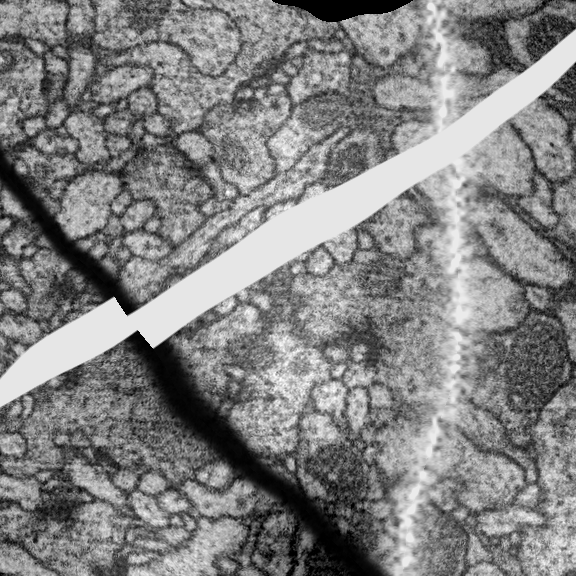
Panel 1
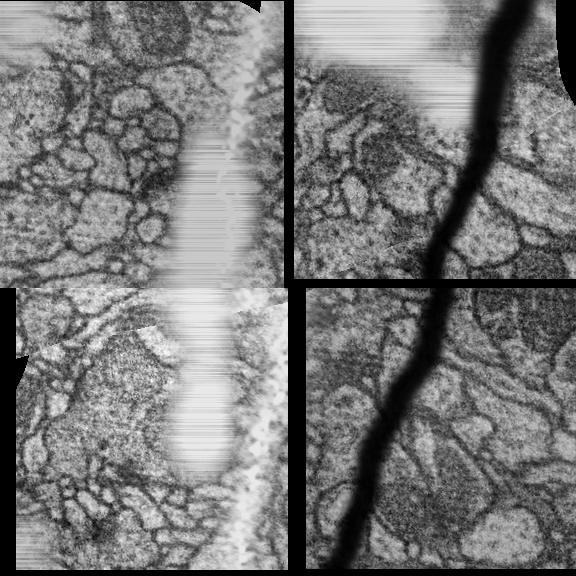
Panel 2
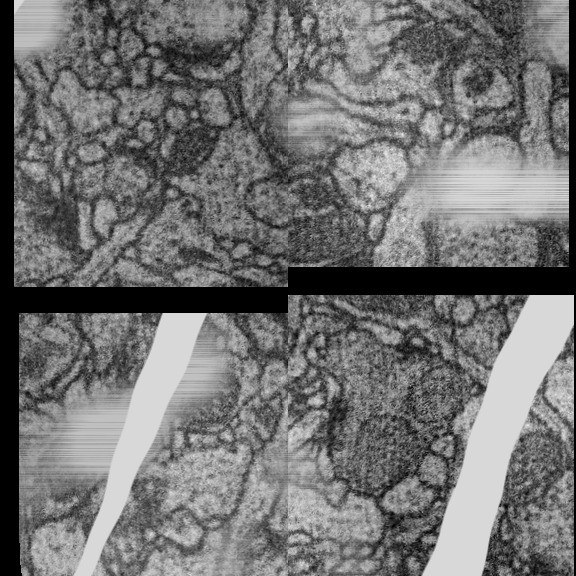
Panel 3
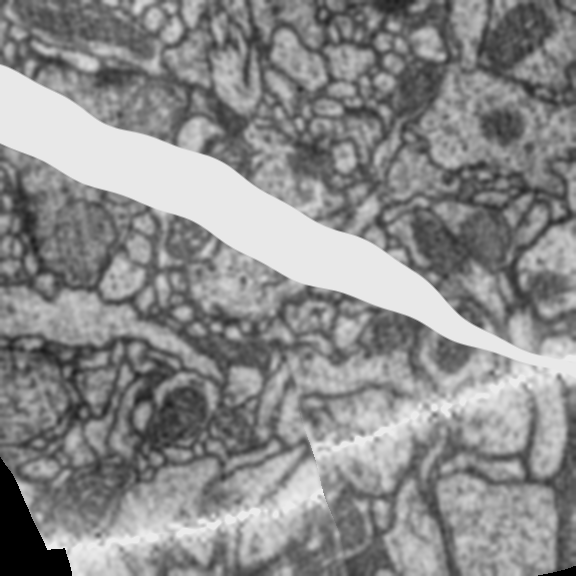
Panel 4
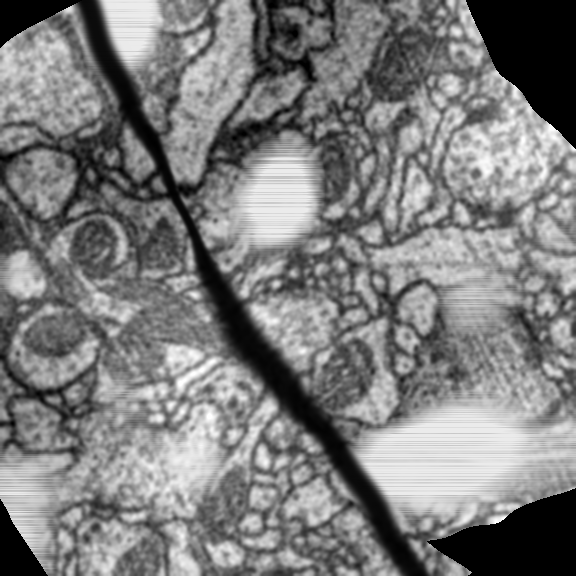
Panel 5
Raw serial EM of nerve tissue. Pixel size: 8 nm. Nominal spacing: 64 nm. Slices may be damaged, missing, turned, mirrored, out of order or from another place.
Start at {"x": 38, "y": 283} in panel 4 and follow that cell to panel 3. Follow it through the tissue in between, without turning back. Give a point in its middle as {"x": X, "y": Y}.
{"x": 334, "y": 490}

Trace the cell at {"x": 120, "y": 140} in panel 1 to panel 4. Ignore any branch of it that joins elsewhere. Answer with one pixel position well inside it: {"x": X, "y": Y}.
{"x": 364, "y": 84}

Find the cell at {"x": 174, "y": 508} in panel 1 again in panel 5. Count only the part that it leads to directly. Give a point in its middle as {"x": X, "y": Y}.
{"x": 535, "y": 282}

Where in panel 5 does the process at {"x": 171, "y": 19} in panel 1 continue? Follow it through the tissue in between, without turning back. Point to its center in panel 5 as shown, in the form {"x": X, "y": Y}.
{"x": 131, "y": 559}

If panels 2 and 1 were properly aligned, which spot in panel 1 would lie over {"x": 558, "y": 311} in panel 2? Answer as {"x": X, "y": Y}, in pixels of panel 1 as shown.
{"x": 545, "y": 369}

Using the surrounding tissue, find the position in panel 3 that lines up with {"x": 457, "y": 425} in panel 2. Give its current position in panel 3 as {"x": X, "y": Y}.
{"x": 183, "y": 510}

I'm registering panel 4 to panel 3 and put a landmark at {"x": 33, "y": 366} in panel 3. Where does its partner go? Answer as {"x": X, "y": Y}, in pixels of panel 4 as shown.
{"x": 29, "y": 425}

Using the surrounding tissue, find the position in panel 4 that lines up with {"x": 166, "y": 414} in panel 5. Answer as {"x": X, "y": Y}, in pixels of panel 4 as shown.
{"x": 474, "y": 169}

